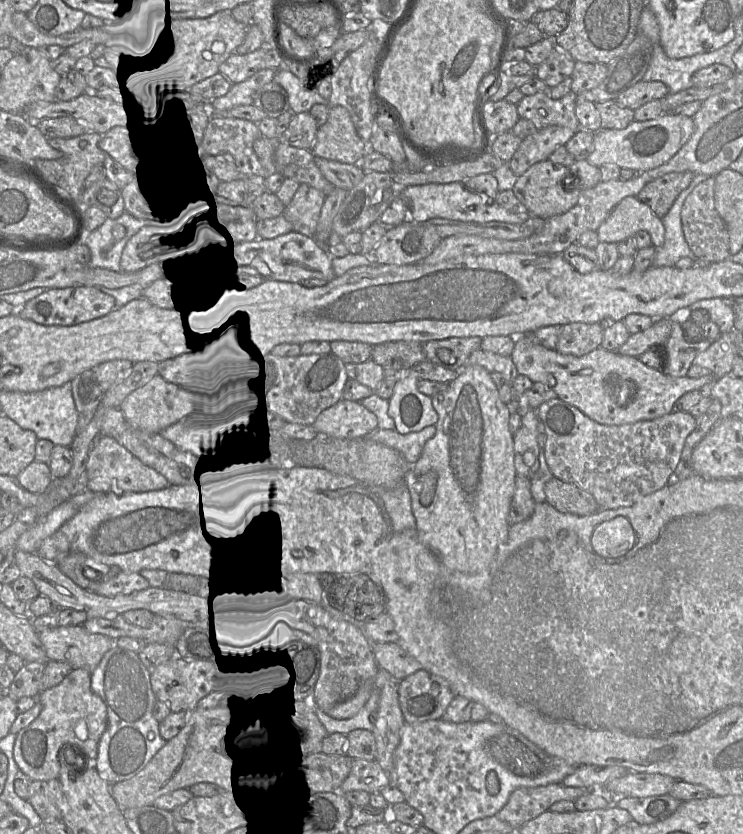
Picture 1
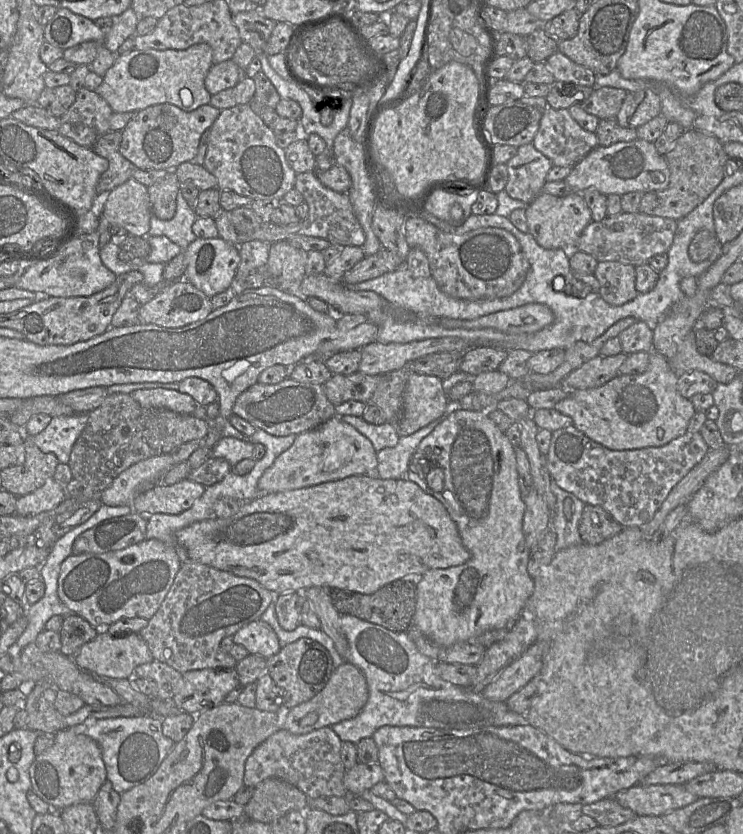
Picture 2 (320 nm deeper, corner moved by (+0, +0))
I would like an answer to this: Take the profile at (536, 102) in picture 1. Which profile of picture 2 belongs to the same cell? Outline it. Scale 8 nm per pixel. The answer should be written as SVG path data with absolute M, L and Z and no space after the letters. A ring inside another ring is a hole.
M542 109L538 131L533 139L534 147L544 154L553 166L573 167L598 146L596 133L583 129L570 115L568 109Z

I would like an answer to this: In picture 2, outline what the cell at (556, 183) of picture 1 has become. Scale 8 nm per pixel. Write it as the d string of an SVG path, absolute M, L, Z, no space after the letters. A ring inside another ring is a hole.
M540 192L525 209L529 233L545 249L576 250L584 228L592 221L591 211L581 193L558 197Z

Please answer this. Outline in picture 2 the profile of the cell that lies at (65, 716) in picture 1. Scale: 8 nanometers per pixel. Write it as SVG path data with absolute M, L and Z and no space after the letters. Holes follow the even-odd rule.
M72 729L54 734L54 744L35 756L29 775L31 790L56 812L75 804L93 804L99 789L107 780L106 767L98 743L89 736L72 732Z

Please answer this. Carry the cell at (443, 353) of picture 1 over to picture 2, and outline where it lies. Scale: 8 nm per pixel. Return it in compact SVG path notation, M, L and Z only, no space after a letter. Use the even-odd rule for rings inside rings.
M473 346L462 354L460 370L472 376L497 370L508 352L493 346Z

